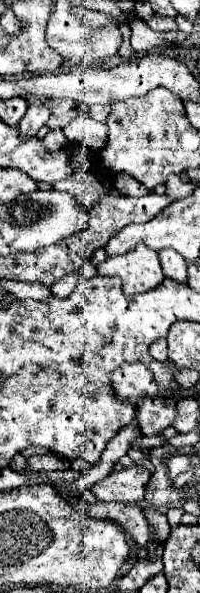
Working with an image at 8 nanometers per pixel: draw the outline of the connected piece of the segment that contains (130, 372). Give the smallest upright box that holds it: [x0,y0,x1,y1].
[113,363,153,399]

